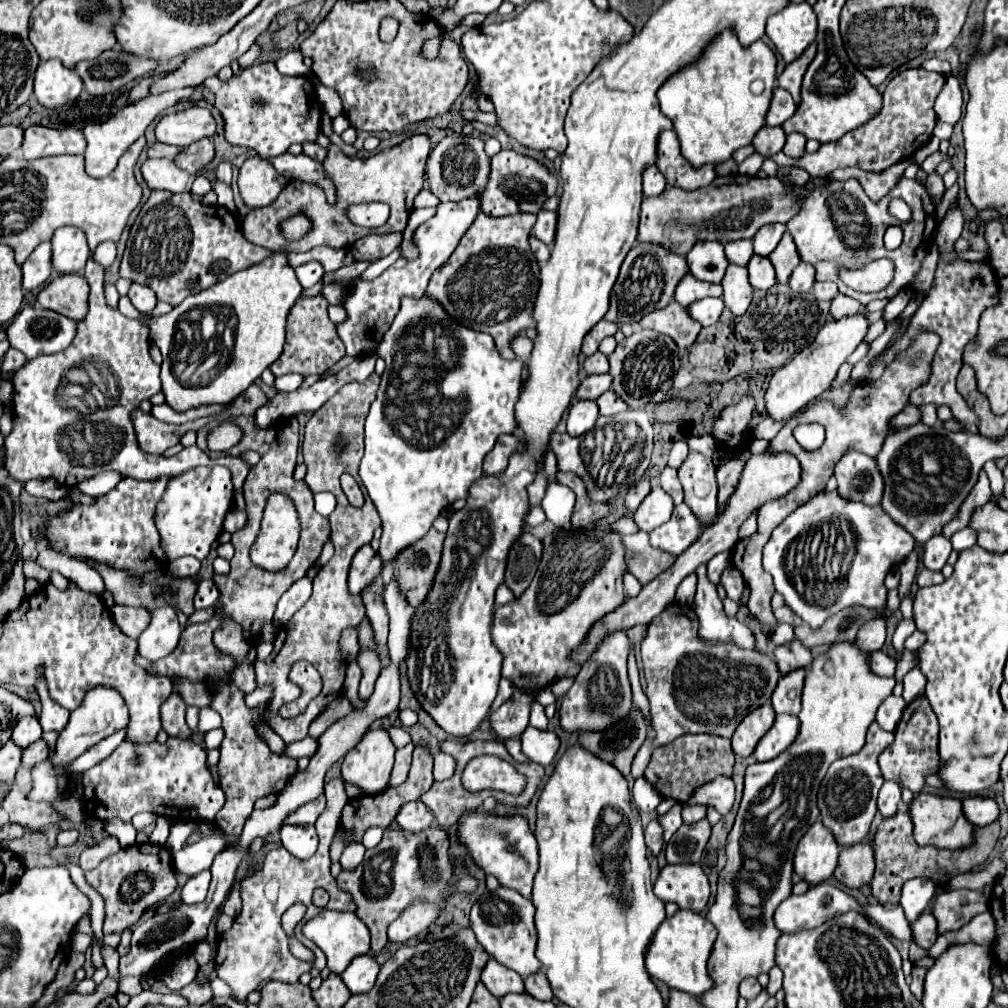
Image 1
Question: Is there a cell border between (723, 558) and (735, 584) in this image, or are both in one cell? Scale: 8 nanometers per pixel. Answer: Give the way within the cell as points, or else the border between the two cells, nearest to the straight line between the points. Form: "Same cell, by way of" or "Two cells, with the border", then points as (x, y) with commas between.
Two cells, with the border (720, 584), (720, 579), (723, 575), (724, 569), (732, 565)

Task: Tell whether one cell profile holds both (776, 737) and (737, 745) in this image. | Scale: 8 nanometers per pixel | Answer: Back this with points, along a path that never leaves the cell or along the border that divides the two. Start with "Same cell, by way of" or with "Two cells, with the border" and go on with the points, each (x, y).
Two cells, with the border (752, 759), (760, 739), (766, 735), (774, 724), (775, 714)

